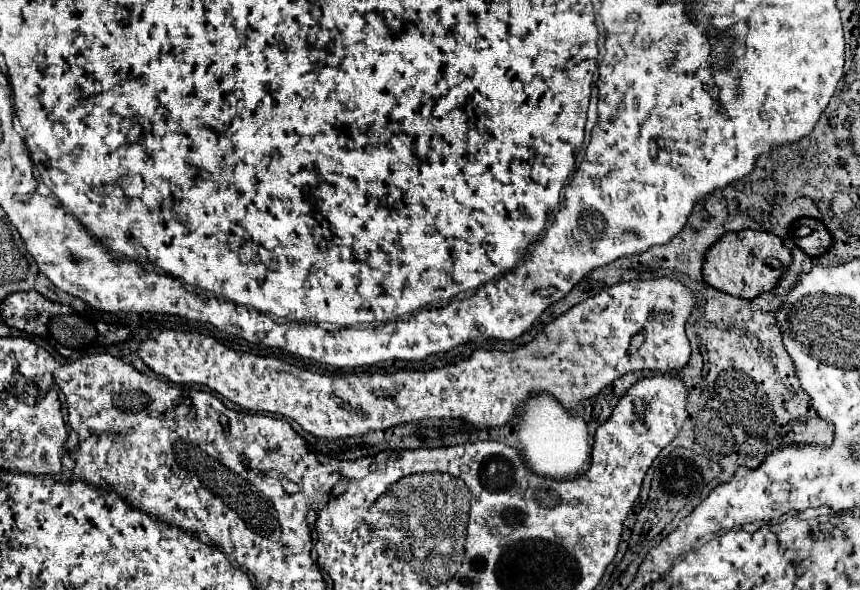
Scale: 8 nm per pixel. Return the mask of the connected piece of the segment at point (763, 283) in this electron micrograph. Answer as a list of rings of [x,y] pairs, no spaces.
[[[738,231],[738,233],[726,233],[722,235],[714,247],[710,247],[704,255],[704,265],[702,265],[702,275],[704,281],[710,283],[710,287],[730,293],[734,297],[744,297],[744,299],[754,299],[756,295],[770,291],[778,277],[782,275],[782,269],[772,269],[764,265],[766,257],[776,257],[782,265],[792,263],[790,249],[784,245],[784,241],[772,233],[762,233],[762,231]]]

